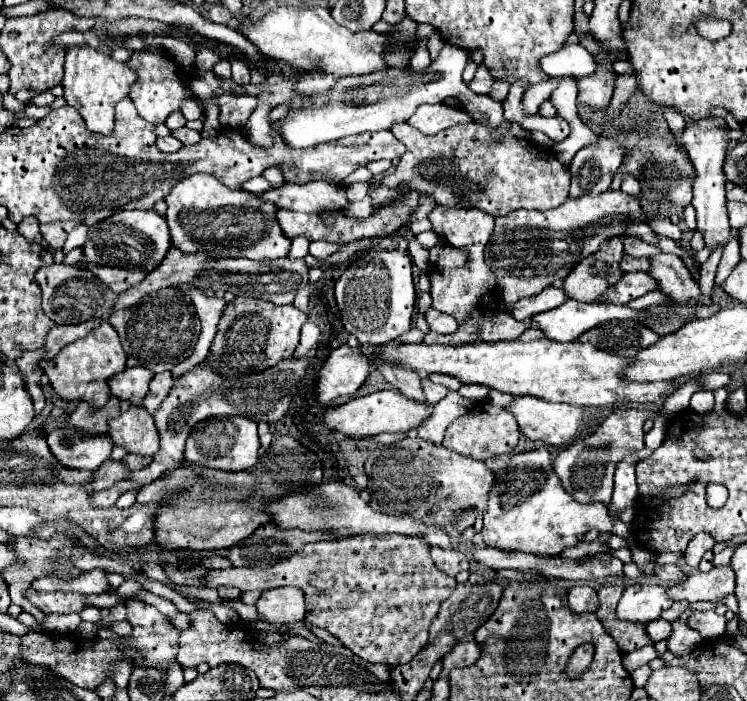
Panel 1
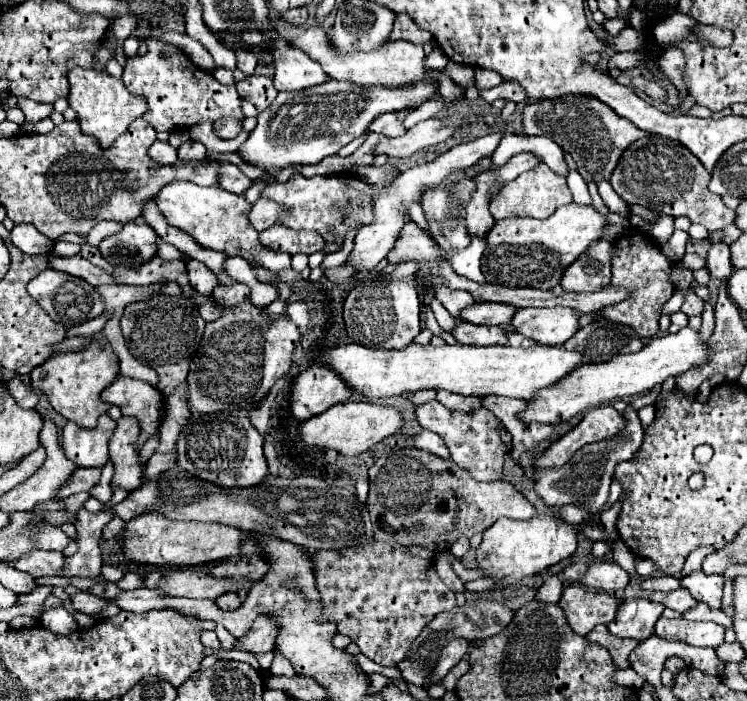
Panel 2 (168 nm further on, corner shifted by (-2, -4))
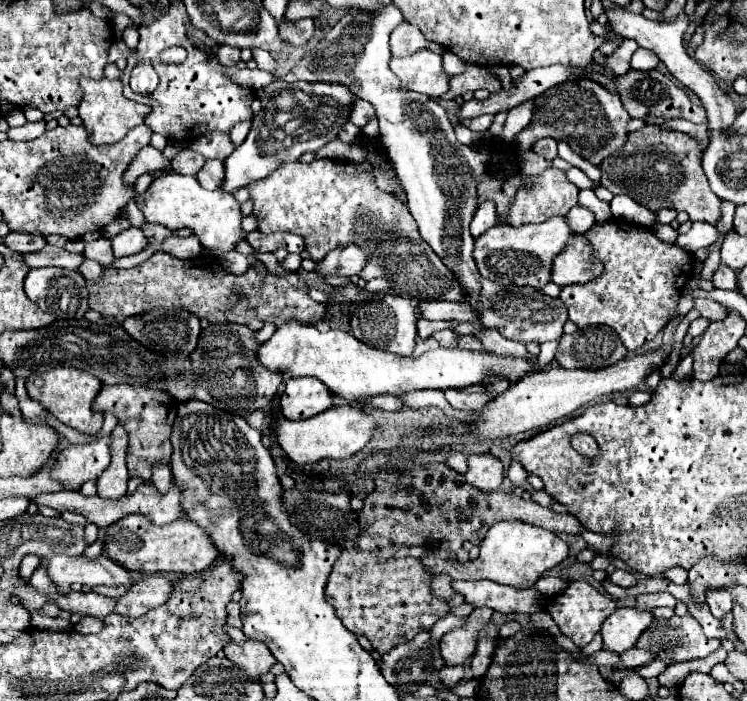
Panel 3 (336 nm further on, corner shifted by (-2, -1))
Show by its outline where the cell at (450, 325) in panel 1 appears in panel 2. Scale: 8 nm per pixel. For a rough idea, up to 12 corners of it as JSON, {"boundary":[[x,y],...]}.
{"boundary":[[457,320],[459,344],[509,344],[499,326],[477,326]]}

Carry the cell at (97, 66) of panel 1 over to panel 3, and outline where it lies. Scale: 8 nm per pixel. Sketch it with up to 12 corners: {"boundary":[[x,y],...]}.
{"boundary":[[81,77],[79,117],[93,145],[117,143],[149,105],[119,79]]}

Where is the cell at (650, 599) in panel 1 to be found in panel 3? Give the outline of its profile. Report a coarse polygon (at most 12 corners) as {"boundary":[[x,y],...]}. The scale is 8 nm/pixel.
{"boundary":[[619,607],[601,627],[603,649],[623,653],[653,613]]}

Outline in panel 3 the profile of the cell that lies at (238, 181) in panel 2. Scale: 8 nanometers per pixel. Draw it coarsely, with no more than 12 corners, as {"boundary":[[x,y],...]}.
{"boundary":[[205,161],[197,173],[205,189],[221,189],[223,161]]}

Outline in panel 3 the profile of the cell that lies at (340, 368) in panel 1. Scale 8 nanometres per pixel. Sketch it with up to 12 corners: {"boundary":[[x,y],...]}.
{"boundary":[[291,377],[281,395],[287,419],[309,419],[333,407],[317,377]]}

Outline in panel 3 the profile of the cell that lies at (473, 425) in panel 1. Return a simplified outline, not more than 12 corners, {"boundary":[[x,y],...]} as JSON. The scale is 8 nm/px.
{"boundary":[[489,453],[467,455],[465,481],[495,491],[503,463]]}

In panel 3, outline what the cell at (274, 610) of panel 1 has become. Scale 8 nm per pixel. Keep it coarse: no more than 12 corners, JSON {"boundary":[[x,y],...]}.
{"boundary":[[229,639],[229,661],[259,679],[275,663],[263,641]]}

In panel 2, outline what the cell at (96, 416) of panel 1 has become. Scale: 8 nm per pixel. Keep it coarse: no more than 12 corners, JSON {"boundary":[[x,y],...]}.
{"boundary":[[107,414],[97,428],[67,422],[63,450],[79,468],[103,468],[115,420]]}

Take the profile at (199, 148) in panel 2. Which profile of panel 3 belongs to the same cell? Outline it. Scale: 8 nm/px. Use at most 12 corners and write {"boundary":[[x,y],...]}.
{"boundary":[[181,149],[171,169],[181,175],[197,175],[205,157],[193,149]]}

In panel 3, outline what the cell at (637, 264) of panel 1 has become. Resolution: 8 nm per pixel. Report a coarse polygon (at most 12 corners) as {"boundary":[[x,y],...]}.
{"boundary":[[629,221],[585,237],[601,277],[563,287],[577,327],[629,351],[673,317],[693,255]]}

